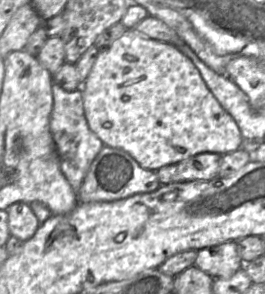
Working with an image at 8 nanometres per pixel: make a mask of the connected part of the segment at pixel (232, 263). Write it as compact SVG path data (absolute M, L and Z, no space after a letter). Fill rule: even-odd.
M229 241L198 250L196 267L213 278L230 278L242 267L236 241Z

